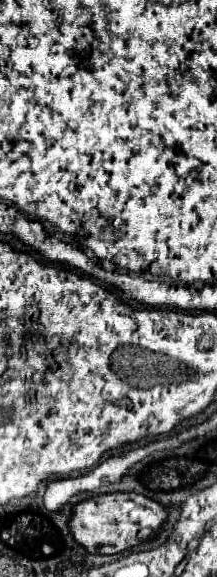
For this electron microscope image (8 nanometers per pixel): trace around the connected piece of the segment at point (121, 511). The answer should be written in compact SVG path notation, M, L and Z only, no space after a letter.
M113 492L113 494L99 494L95 498L87 498L71 508L71 518L69 518L69 530L75 538L77 544L81 544L87 552L91 554L117 554L127 548L133 548L139 544L139 530L141 528L159 528L165 522L167 512L163 506L147 496L141 494L129 494L129 492Z

